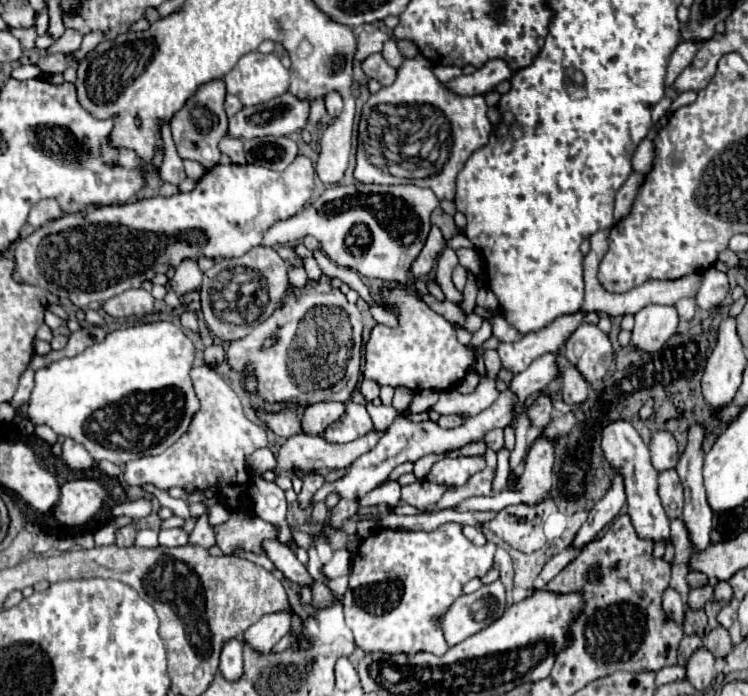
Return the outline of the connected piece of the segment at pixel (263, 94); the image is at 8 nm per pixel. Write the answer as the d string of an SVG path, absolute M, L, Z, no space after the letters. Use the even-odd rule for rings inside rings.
M248 52L224 76L230 94L238 96L244 106L264 104L290 86L290 72L274 54Z

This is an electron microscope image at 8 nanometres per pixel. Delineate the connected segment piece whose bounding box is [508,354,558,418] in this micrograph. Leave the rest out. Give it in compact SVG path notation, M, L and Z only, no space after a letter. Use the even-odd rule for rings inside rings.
M546 354L546 356L540 356L538 360L534 360L524 372L520 372L512 378L512 382L508 384L508 390L516 394L516 404L514 404L516 418L522 414L526 398L532 396L534 392L542 390L546 384L550 384L556 378L556 374L558 374L556 356Z

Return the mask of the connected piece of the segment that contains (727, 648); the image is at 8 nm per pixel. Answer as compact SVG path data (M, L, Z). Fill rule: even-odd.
M718 626L710 634L706 634L704 648L710 650L714 654L714 658L726 658L732 652L732 642L730 642L728 630L722 628L722 626Z

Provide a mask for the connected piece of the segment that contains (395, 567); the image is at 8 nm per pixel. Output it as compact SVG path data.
M454 522L442 524L432 532L374 530L354 556L356 564L342 600L346 624L354 634L356 646L364 652L384 654L444 654L448 644L436 620L462 594L462 586L468 580L482 578L492 568L494 552L496 546L492 542L474 546L462 534L462 526Z

